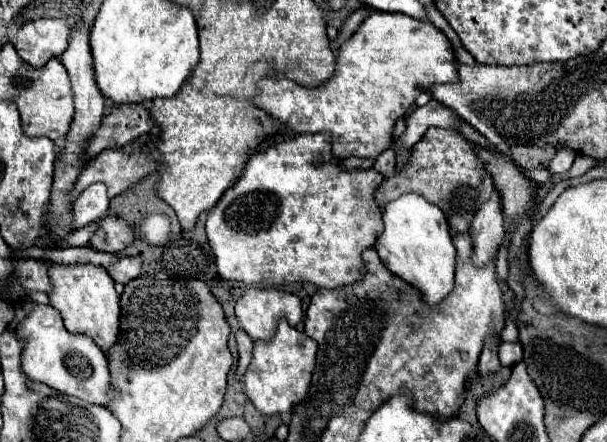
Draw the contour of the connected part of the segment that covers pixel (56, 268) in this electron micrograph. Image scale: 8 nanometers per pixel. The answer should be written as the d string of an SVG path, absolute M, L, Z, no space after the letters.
M52 264L50 280L54 290L50 296L50 306L54 306L64 320L64 326L72 334L90 336L96 346L108 356L108 350L118 340L120 330L120 296L114 290L114 280L106 272L106 268L90 266L90 264Z

